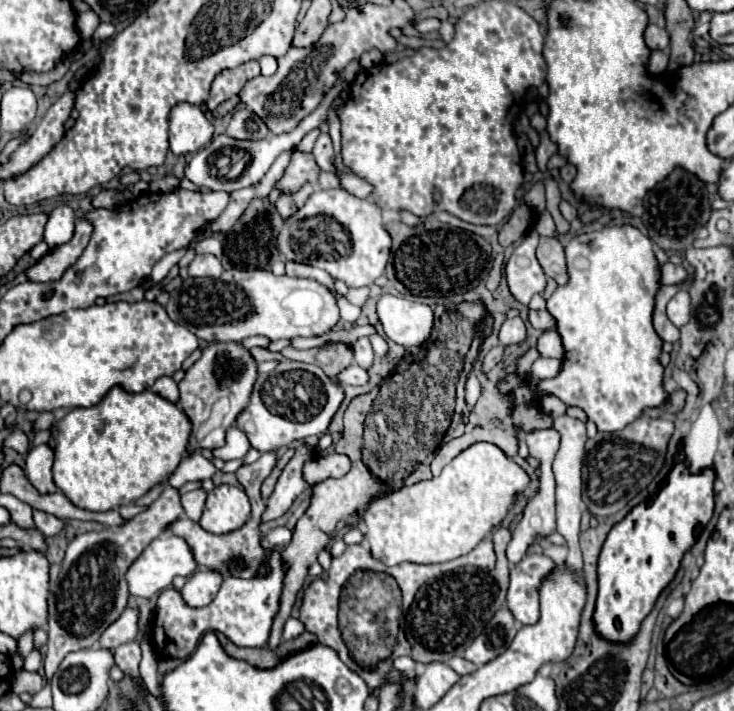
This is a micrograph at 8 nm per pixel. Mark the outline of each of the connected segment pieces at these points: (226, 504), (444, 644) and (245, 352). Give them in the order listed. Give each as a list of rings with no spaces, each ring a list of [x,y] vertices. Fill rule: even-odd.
[[[220,484],[206,496],[200,526],[212,534],[226,534],[246,524],[250,502],[242,488]]]
[[[498,532],[494,536],[494,550],[498,556],[494,570],[478,570],[478,568],[460,568],[440,578],[426,582],[410,610],[406,612],[406,638],[412,646],[412,660],[420,664],[430,662],[448,662],[454,656],[462,656],[466,646],[482,632],[494,612],[504,604],[508,590],[508,560],[506,546],[512,538],[510,532]]]
[[[214,342],[214,344],[208,344],[206,348],[202,348],[200,360],[196,360],[194,366],[186,370],[186,376],[178,384],[180,406],[192,424],[188,454],[192,454],[194,450],[204,450],[204,448],[214,450],[214,448],[224,446],[226,430],[230,426],[234,426],[238,414],[248,406],[256,378],[258,378],[256,360],[252,358],[250,350],[242,346],[242,342]],[[220,398],[228,398],[228,410],[216,428],[206,430],[206,422],[210,420],[212,408]]]

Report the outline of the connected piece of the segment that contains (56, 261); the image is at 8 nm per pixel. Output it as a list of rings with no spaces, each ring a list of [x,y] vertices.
[[[88,220],[78,222],[78,230],[74,238],[54,250],[50,250],[42,260],[38,260],[32,268],[26,270],[28,278],[34,282],[46,282],[46,280],[58,280],[66,268],[70,268],[78,256],[84,252],[90,236],[92,236],[92,224]]]

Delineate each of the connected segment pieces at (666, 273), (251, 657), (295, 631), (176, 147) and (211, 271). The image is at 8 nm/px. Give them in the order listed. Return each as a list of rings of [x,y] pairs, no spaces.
[[[666,262],[662,268],[662,284],[680,284],[682,280],[686,280],[686,270],[682,266],[674,266],[672,262]]]
[[[216,634],[216,638],[220,640],[220,646],[226,650],[226,654],[230,654],[232,658],[250,662],[250,664],[256,666],[256,668],[270,670],[270,668],[274,668],[276,662],[280,660],[280,656],[278,656],[276,650],[268,650],[268,648],[238,648],[238,646],[234,646],[234,644],[232,644],[226,636],[222,636],[222,634]]]
[[[288,618],[286,626],[284,626],[284,640],[294,640],[294,638],[298,638],[304,630],[306,630],[306,628],[302,626],[300,620],[296,620],[296,618]]]
[[[176,104],[170,112],[170,150],[174,154],[192,154],[204,148],[212,138],[212,122],[198,106]]]
[[[198,254],[192,262],[190,262],[190,266],[188,266],[188,274],[190,276],[210,276],[210,278],[220,278],[220,274],[222,274],[222,264],[220,264],[220,260],[216,258],[216,256],[212,256],[212,254]]]

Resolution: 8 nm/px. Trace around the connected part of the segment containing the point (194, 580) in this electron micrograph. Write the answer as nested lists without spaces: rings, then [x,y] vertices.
[[[196,570],[188,580],[186,586],[182,588],[182,596],[192,608],[206,606],[214,600],[214,594],[218,592],[222,584],[222,576],[218,570]]]

